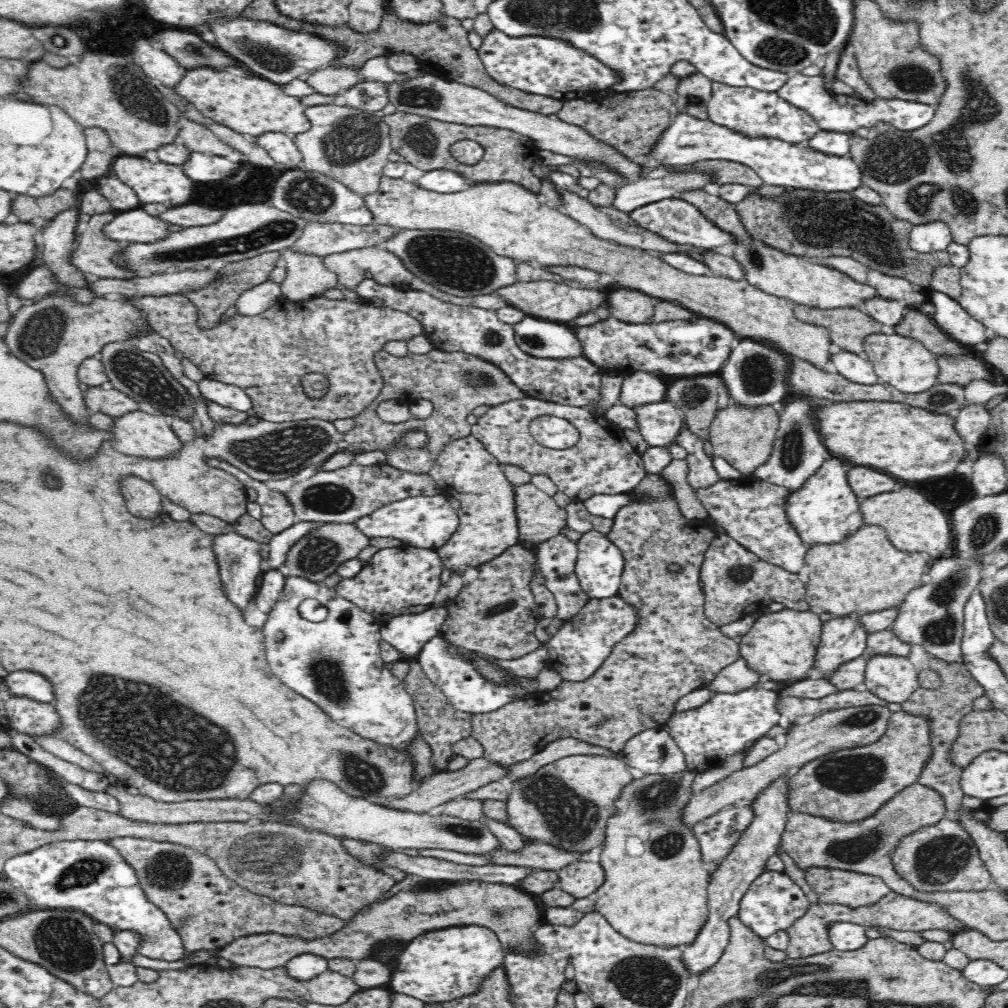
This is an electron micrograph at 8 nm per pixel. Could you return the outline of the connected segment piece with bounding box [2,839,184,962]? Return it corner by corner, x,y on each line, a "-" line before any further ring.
65,840
43,844
33,851
10,857
4,865
2,876
10,879
31,900
35,910
72,910
84,913
95,922
108,925
114,931
129,930
138,935
137,953
156,960
180,960
184,945
173,924
142,891
136,871
118,854
107,840

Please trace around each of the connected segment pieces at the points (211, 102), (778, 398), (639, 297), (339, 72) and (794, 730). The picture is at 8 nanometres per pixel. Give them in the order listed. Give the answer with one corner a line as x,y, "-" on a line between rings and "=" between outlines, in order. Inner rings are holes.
199,66
185,69
182,80
172,89
204,116
253,139
270,132
295,136
310,130
306,106
298,98
284,93
283,85
258,76
236,76
230,70
218,71
210,66
=
744,338
737,339
727,362
718,372
730,394
731,403
748,407
762,405
779,407
784,398
790,398
790,396
786,396
790,392
790,385
788,385
790,357
766,342
=
622,287
610,292
607,295
606,303
610,308
611,316
618,320
644,324
652,318
655,304
658,301
659,299
656,297
=
328,65
323,70
313,72
305,77
305,81
320,94
334,96
340,91
348,90
362,82
359,69
354,67
344,67
344,65
=
865,705
829,710
815,716
812,721
804,725
791,724
786,732
786,747
783,750
775,751
774,754
770,754
758,764
745,766
742,770
732,772
716,784
694,792
682,812
684,823
692,828
694,824
722,811
722,808
734,804
736,800
746,798
746,800
752,801
773,780
782,775
795,774
797,769
815,758
841,749
873,744
886,732
892,715
893,712
887,706

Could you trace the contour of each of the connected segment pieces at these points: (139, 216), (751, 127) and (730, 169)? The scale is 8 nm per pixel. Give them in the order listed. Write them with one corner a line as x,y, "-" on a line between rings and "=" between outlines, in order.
142,208
116,212
114,220
103,226
103,233
110,240
124,243
156,242
162,240
168,231
168,224
158,217
154,217
=
713,82
707,113
712,122
751,138
774,138
798,144
814,138
814,134
820,132
818,123
814,122
810,114
786,102
777,92
759,91
750,87
728,86
=
702,160
695,162
692,166
674,166
659,167
653,169
652,176
660,176
670,173
688,173
689,171
698,171
704,175
710,175
715,178
718,185
723,184
745,184
746,186
758,187
765,184
758,174
748,166
738,162
728,160

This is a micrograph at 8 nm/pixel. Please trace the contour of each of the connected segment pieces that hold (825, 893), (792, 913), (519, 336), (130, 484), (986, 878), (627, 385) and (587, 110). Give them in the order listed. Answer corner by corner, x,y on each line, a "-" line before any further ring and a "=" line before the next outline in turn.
834,868
806,869
805,879
816,891
819,902
848,908
872,906
890,893
879,876
=
765,870
752,882
748,892
744,893
737,917
744,926
766,940
768,936
779,930
786,931
794,924
794,921
804,916
810,907
806,894
790,879
789,875
776,870
=
524,315
513,329
515,342
526,354
558,359
583,356
582,341
572,325
=
128,475
122,477
119,483
126,508
134,516
153,519
164,511
160,493
148,481
136,475
=
942,819
906,835
891,857
894,870
919,892
982,892
992,882
978,847
958,820
=
644,371
627,372
621,386
620,403
634,410
638,405
645,405
665,400
668,381
=
655,87
638,92
612,92
601,99
588,102
584,99
563,101
557,118
586,130
595,140
604,142
632,159
650,154
674,118
674,95

